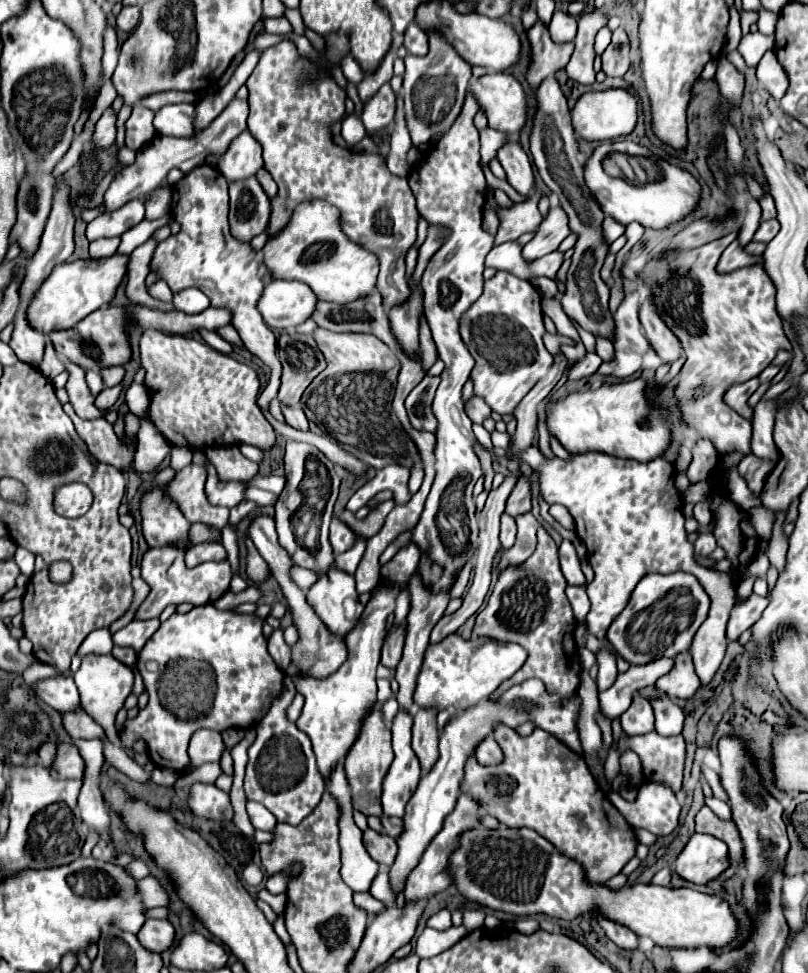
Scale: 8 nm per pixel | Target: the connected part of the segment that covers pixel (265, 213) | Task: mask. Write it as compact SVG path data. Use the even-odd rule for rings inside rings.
M256 178L230 184L230 234L240 242L250 242L266 230L270 218L270 198Z

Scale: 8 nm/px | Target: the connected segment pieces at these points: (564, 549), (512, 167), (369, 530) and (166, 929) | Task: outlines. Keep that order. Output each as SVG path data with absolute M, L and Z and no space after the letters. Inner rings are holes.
M562 540L560 544L560 566L568 584L586 584L586 578L580 568L580 560L576 556L576 548L570 540Z
M510 140L502 150L498 150L498 160L502 164L502 168L506 170L506 180L508 184L522 194L524 198L528 198L534 190L534 172L532 172L532 164L528 154L522 150L522 146L514 140Z
M390 499L379 504L376 507L377 510L371 512L364 520L358 520L354 514L348 510L345 511L342 516L342 520L356 534L370 538L380 531L385 522L386 516L393 510L394 507L395 501Z
M150 918L142 930L138 932L138 942L156 954L162 954L174 946L176 930L168 920L154 920Z

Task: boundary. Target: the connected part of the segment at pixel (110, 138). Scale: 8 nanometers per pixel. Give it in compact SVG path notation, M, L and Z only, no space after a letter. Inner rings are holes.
M108 108L96 124L92 142L96 142L96 150L104 150L110 148L114 140L116 140L116 114L112 112L112 108Z

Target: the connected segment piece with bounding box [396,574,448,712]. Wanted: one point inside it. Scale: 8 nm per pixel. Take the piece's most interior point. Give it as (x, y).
(427, 609)

